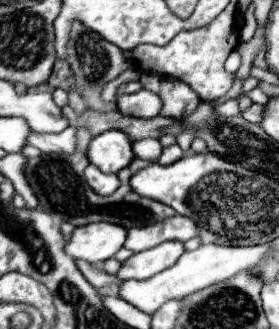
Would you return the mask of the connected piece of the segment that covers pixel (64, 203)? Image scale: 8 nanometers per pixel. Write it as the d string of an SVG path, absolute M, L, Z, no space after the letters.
M78 128L76 138L78 138L78 144L76 144L76 152L72 156L42 154L38 158L28 158L26 178L28 178L34 194L40 200L40 208L44 208L46 212L54 212L54 214L58 212L60 218L64 222L70 222L72 226L84 226L84 224L92 224L92 222L112 222L112 224L120 224L124 228L132 228L132 226L148 226L148 224L166 220L176 214L172 208L168 208L162 202L134 194L126 184L122 184L110 196L98 196L84 182L84 168L88 166L86 148L92 140L92 134L88 132L88 128Z

